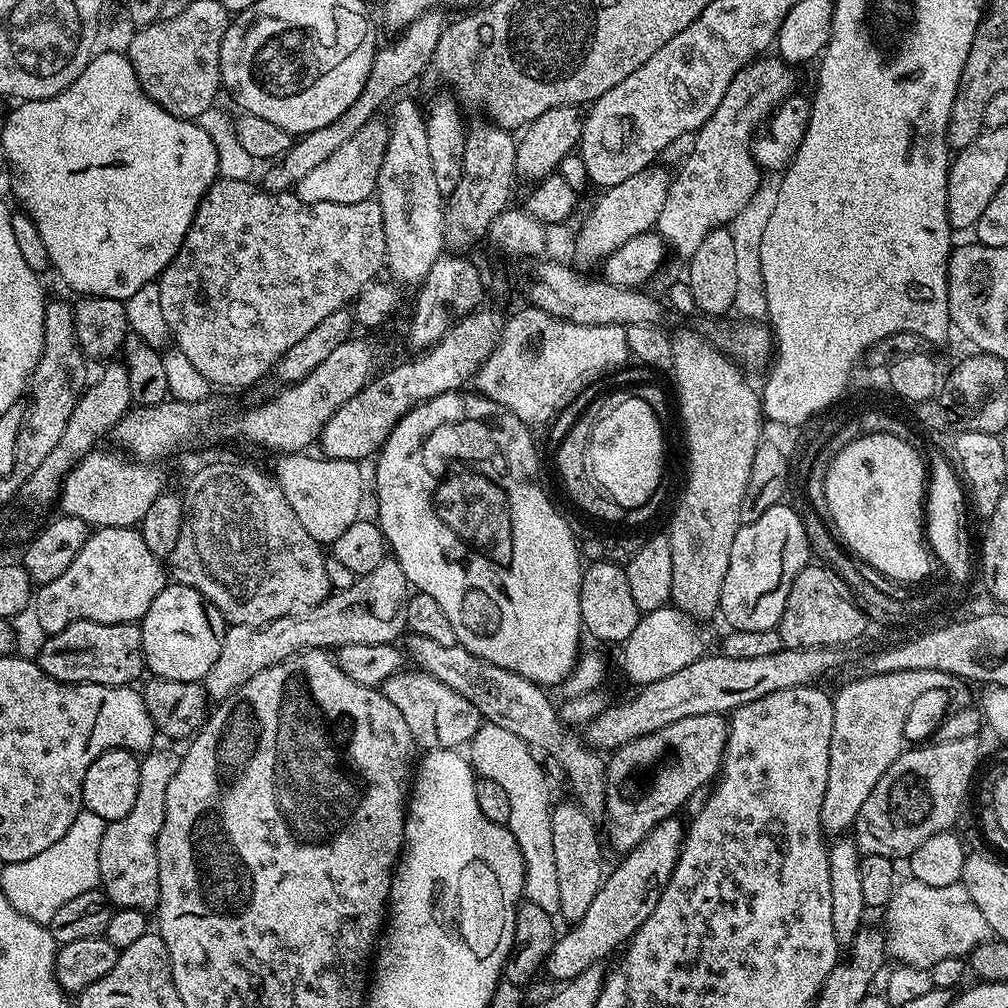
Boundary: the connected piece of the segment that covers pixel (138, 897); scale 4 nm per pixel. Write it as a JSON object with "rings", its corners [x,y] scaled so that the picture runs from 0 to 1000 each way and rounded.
{"rings":[[[158,742],[139,750],[137,788],[133,792],[133,800],[125,812],[112,813],[104,820],[101,839],[97,843],[98,880],[107,890],[107,896],[115,901],[132,901],[144,907],[150,906],[159,896],[155,836],[165,804],[165,780],[169,780],[169,772],[177,768],[180,751],[178,745]]]}

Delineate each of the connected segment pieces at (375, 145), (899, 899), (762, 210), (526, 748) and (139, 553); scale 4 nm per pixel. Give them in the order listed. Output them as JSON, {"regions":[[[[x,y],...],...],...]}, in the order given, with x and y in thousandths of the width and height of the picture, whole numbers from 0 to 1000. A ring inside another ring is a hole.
{"regions":[[[[369,118],[347,137],[347,141],[339,141],[323,161],[317,162],[300,181],[294,184],[292,189],[300,200],[359,200],[370,197],[373,188],[375,169],[379,165],[379,157],[385,144],[385,125],[380,118]]],[[[904,871],[890,876],[889,885],[881,896],[880,943],[890,948],[894,957],[910,962],[924,962],[935,950],[956,950],[968,938],[981,932],[982,922],[974,903],[966,899],[955,876],[946,879],[919,879]]],[[[773,171],[759,172],[748,188],[747,195],[733,209],[723,223],[723,230],[728,238],[728,257],[731,266],[731,291],[729,292],[728,308],[737,316],[757,316],[762,310],[759,296],[759,284],[756,280],[755,244],[757,229],[760,228],[764,215],[772,204],[772,188],[775,188],[776,173]]],[[[480,716],[465,737],[464,744],[472,768],[497,780],[506,794],[506,812],[502,821],[519,847],[521,892],[543,905],[553,906],[556,896],[551,866],[548,798],[540,766],[527,747],[527,741],[506,724]]],[[[96,524],[88,531],[85,542],[77,546],[73,558],[54,573],[54,577],[39,580],[34,587],[34,607],[44,629],[61,627],[78,615],[102,619],[133,619],[142,615],[153,593],[161,589],[165,578],[165,563],[160,553],[154,552],[135,524]]]]}

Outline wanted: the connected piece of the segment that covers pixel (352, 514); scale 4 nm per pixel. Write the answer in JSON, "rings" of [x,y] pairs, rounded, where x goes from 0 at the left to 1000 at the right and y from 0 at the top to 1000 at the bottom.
{"rings":[[[302,448],[277,451],[270,472],[300,519],[300,524],[319,542],[325,542],[355,515],[361,481],[354,457],[306,451]]]}

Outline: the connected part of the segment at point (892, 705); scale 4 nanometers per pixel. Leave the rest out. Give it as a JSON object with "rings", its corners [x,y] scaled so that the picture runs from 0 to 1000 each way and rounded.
{"rings":[[[891,665],[887,669],[854,670],[826,689],[822,767],[813,818],[818,828],[833,829],[849,816],[851,804],[879,764],[899,744],[897,721],[905,701],[932,683],[944,683],[949,672],[931,665]]]}

